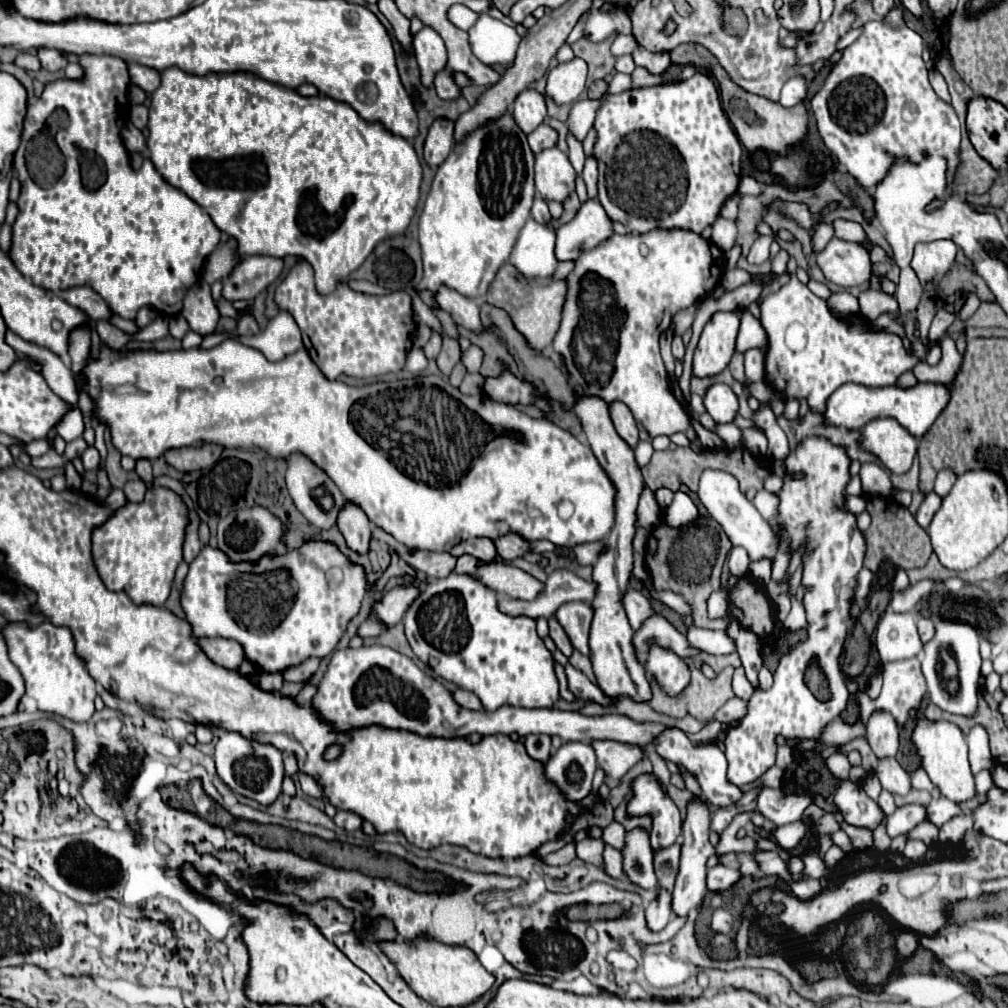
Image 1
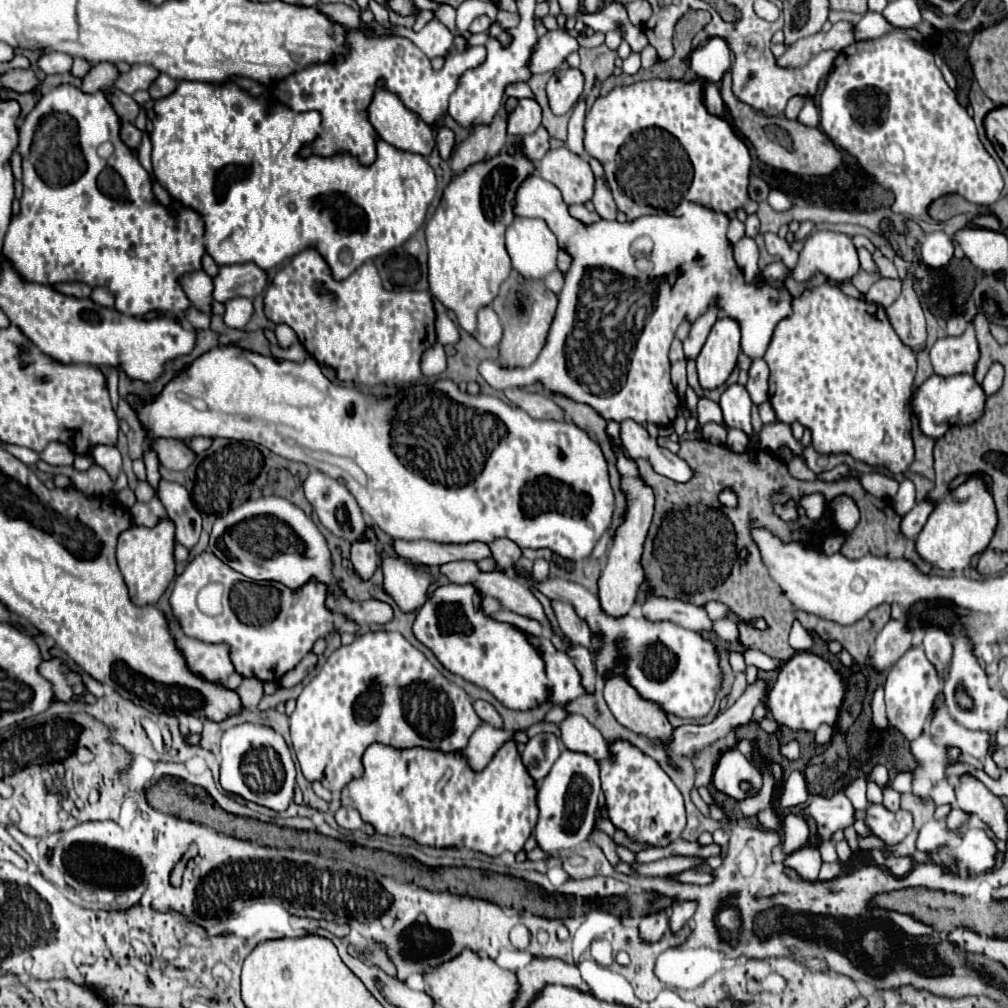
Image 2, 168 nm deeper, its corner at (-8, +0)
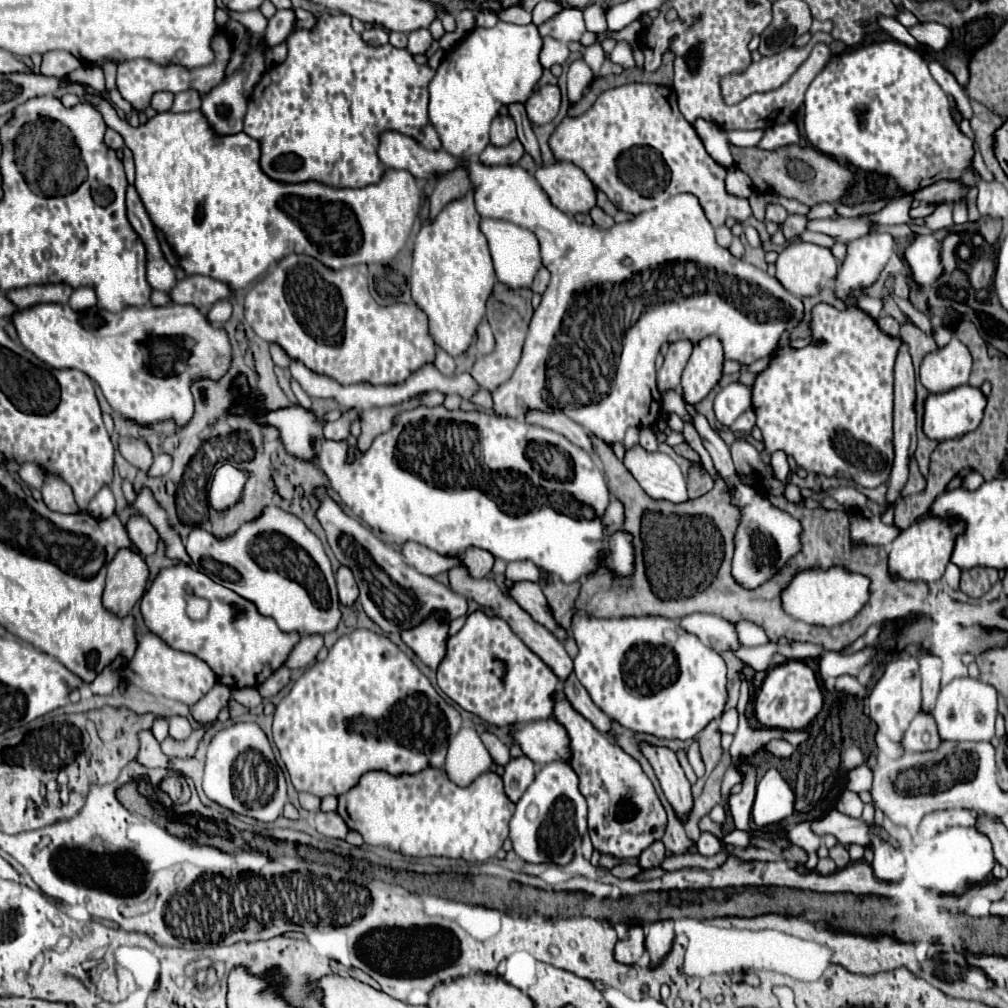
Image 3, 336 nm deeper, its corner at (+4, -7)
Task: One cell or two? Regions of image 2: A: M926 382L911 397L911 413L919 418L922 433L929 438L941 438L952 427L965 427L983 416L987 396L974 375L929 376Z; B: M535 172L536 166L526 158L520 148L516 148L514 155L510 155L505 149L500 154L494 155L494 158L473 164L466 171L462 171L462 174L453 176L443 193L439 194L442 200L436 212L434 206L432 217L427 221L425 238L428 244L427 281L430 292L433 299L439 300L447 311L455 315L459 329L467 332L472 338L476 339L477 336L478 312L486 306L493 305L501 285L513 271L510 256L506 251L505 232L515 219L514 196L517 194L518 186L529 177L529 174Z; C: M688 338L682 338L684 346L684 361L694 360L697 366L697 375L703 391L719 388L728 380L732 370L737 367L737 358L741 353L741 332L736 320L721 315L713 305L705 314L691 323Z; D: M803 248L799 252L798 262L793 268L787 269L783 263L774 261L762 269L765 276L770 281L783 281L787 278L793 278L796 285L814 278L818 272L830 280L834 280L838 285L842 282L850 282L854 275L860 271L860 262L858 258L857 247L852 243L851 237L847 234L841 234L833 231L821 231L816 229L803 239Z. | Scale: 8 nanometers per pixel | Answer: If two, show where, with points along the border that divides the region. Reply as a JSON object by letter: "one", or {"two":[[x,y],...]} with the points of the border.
{"A":"one","B":"one","C":{"two":[[720,314],[711,326],[695,360]]},"D":"one"}

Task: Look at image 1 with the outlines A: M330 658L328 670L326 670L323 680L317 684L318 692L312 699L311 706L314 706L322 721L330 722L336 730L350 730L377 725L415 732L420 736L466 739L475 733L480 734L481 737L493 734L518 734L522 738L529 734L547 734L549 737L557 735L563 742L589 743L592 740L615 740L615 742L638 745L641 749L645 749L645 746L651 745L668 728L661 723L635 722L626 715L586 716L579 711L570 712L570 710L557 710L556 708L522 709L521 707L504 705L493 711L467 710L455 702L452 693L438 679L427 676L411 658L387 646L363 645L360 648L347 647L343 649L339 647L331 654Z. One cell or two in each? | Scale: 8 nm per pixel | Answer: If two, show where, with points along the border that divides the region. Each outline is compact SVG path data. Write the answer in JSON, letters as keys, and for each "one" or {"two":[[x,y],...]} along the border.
{"A":"one"}

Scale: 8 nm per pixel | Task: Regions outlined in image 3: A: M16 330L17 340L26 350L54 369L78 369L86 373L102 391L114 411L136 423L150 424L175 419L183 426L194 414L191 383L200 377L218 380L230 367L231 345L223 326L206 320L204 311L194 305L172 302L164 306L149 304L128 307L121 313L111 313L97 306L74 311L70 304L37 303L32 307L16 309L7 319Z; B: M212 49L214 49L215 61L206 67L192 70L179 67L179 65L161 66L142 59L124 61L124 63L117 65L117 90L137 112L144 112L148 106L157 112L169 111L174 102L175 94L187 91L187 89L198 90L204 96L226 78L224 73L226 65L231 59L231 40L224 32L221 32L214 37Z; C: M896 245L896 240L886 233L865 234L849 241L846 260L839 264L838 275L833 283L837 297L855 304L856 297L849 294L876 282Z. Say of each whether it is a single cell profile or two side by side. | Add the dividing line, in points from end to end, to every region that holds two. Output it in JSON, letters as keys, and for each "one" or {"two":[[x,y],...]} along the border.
{"A":"one","B":{"two":[[174,94],[167,90],[157,90],[150,97],[150,105]]},"C":"one"}

